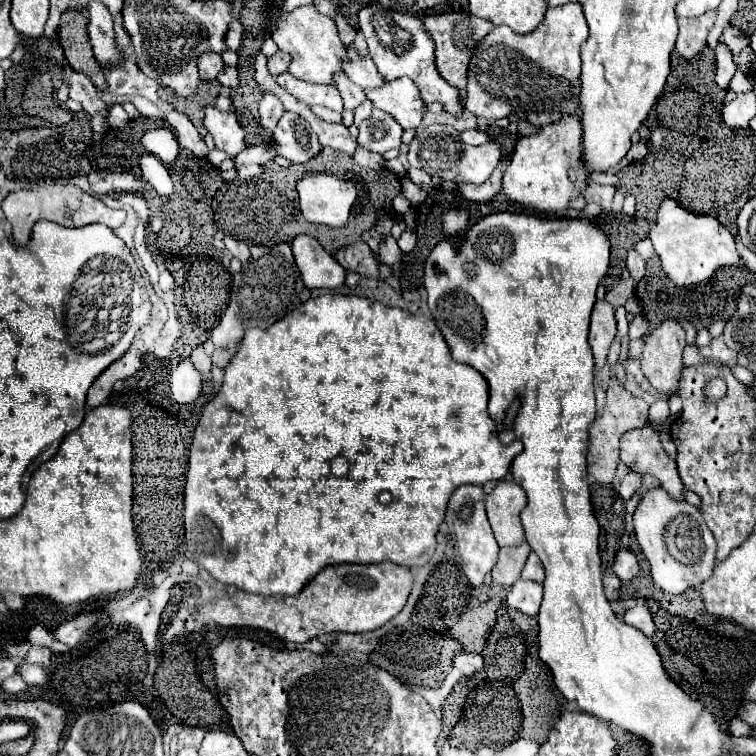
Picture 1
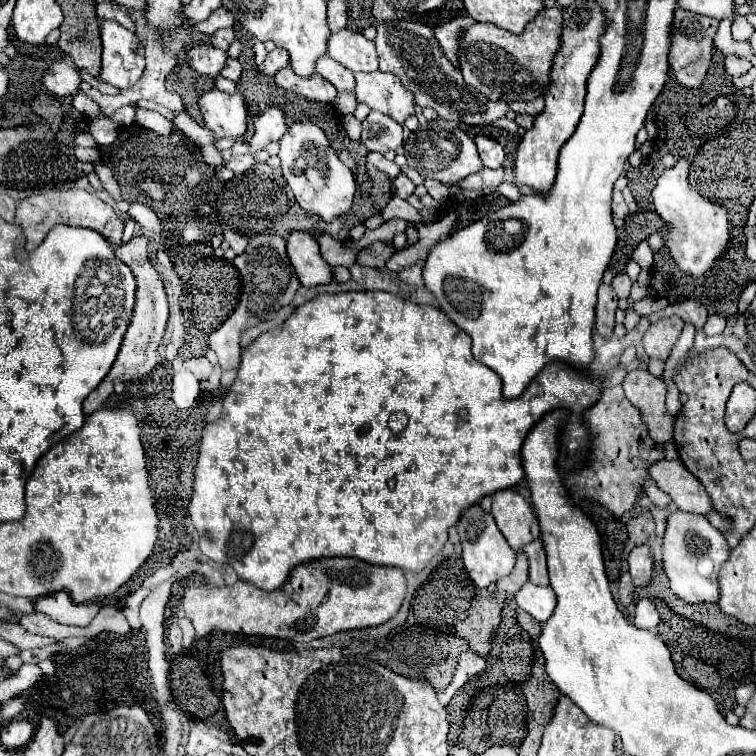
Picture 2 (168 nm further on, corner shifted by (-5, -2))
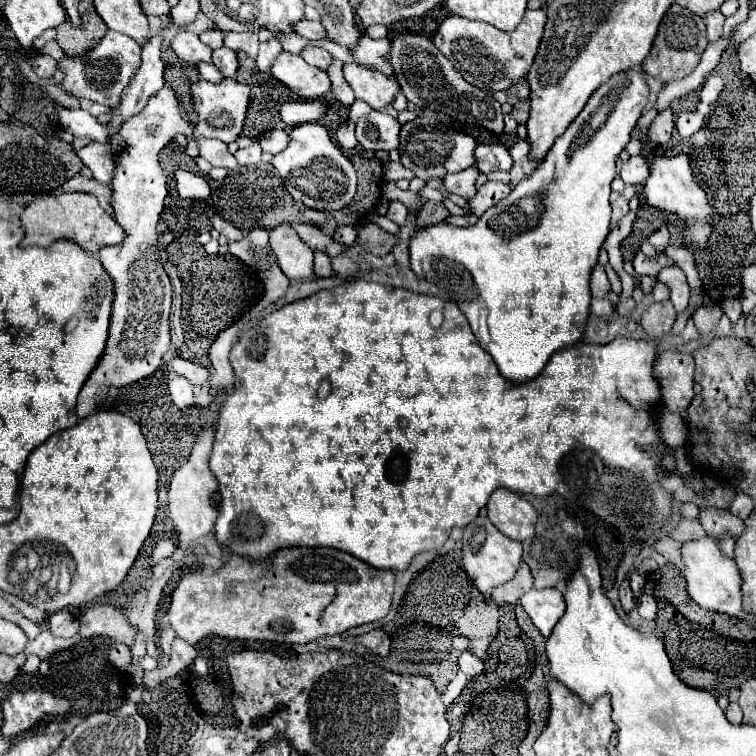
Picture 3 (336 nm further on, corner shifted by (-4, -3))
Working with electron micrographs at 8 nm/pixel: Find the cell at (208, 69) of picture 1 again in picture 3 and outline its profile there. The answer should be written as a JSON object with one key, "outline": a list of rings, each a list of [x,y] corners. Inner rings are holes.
{"outline":[[[180,31],[172,41],[172,49],[182,61],[186,61],[190,65],[196,65],[200,61],[204,61],[204,63],[212,61],[212,49],[208,45],[204,45],[198,39],[198,35],[194,35],[190,31]]]}

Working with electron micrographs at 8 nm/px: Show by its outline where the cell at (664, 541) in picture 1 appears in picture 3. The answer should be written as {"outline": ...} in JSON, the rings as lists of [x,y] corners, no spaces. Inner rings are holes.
{"outline":[[[706,535],[702,539],[690,539],[682,543],[682,563],[684,563],[684,579],[686,579],[686,591],[694,603],[698,603],[704,609],[726,613],[732,617],[744,617],[744,619],[754,619],[752,615],[742,611],[742,599],[740,599],[740,573],[734,563],[734,559],[726,557],[720,547],[716,537]]]}

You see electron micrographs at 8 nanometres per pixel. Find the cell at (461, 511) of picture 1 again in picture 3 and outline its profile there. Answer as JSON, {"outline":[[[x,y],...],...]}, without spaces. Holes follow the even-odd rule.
{"outline":[[[478,517],[470,525],[464,527],[464,537],[462,537],[462,563],[464,571],[468,577],[474,581],[474,585],[480,589],[480,593],[486,593],[498,585],[504,585],[510,581],[522,561],[522,543],[512,541],[504,537],[490,521],[488,517]]]}

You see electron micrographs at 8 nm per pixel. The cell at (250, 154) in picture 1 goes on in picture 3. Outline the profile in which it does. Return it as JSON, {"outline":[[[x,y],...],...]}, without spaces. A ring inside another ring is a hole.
{"outline":[[[274,129],[274,131],[268,131],[260,137],[260,145],[264,151],[276,155],[280,153],[286,145],[288,145],[288,133],[286,131],[280,131],[280,129]]]}

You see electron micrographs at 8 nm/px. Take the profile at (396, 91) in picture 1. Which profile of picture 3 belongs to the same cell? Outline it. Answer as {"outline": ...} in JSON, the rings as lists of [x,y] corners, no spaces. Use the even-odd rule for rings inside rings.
{"outline":[[[356,63],[344,65],[344,79],[354,89],[356,99],[366,101],[376,111],[392,105],[392,101],[400,93],[400,87],[392,77]]]}

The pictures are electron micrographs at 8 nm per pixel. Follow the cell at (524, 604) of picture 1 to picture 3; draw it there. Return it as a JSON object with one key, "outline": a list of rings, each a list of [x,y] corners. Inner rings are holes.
{"outline":[[[556,587],[530,589],[528,593],[524,593],[524,597],[520,597],[520,605],[530,615],[532,623],[544,637],[552,633],[554,625],[558,623],[566,609],[564,597]]]}

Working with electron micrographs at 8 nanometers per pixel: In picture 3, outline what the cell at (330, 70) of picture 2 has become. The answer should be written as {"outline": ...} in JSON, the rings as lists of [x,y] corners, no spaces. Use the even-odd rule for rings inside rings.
{"outline":[[[306,47],[300,57],[308,63],[308,65],[314,65],[318,69],[324,69],[328,71],[330,63],[332,63],[332,55],[326,51],[326,49],[320,49],[320,47]]]}

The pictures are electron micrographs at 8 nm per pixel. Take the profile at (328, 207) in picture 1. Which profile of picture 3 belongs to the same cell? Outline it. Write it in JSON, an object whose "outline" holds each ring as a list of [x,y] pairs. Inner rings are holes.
{"outline":[[[302,123],[290,131],[288,147],[274,155],[272,165],[285,181],[286,190],[295,201],[318,211],[346,207],[356,195],[356,173],[352,163],[332,143],[328,131],[320,123]],[[295,185],[300,185],[300,189]]]}

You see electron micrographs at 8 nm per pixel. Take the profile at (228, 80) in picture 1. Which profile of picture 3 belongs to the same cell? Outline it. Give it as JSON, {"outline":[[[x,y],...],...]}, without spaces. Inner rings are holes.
{"outline":[[[220,47],[212,53],[212,63],[220,69],[220,73],[224,77],[234,77],[236,75],[236,69],[238,69],[238,59],[236,59],[236,53],[232,49],[226,49],[226,47]]]}

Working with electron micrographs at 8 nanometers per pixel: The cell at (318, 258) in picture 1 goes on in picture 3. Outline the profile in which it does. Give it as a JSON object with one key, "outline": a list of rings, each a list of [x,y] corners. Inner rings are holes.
{"outline":[[[284,223],[270,231],[270,247],[288,279],[304,281],[314,277],[314,253],[290,225]]]}

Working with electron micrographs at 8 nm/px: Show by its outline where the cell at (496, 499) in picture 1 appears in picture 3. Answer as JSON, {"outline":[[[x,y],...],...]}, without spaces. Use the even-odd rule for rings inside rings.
{"outline":[[[500,487],[490,495],[486,509],[488,519],[506,537],[514,541],[524,541],[534,535],[538,515],[536,509],[530,505],[530,501],[524,499],[522,495]]]}

